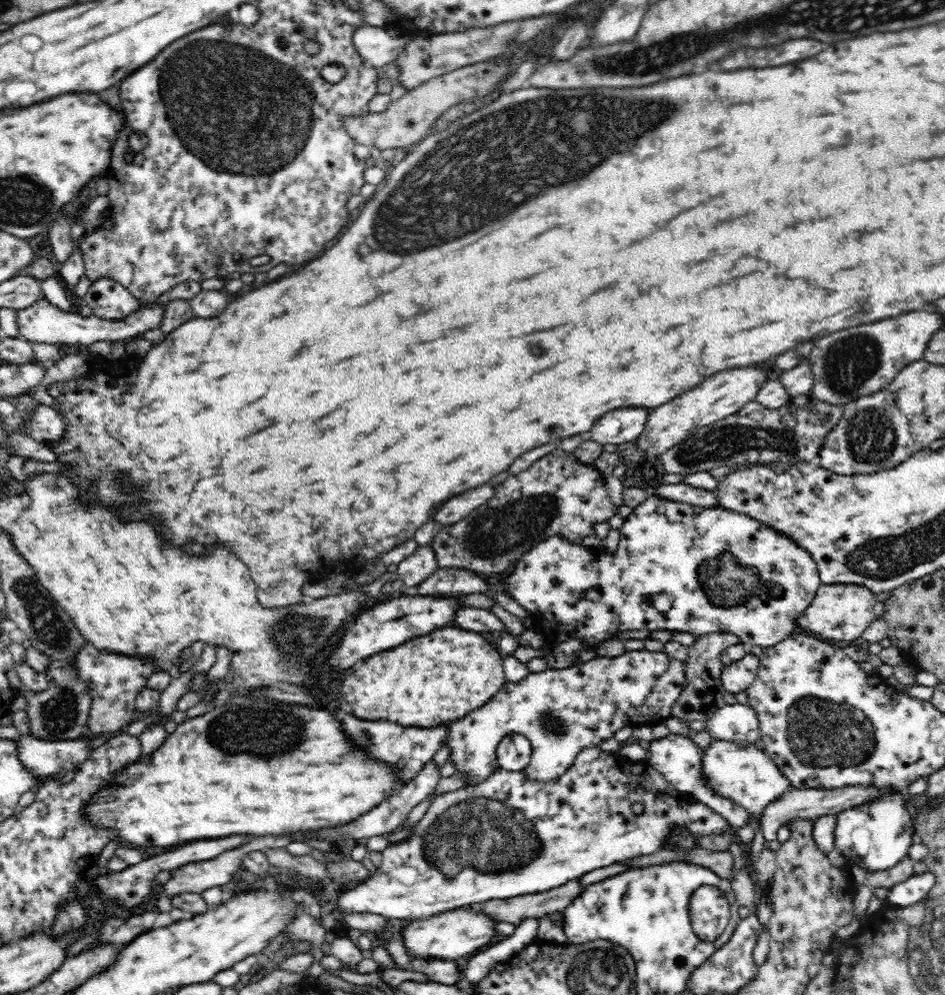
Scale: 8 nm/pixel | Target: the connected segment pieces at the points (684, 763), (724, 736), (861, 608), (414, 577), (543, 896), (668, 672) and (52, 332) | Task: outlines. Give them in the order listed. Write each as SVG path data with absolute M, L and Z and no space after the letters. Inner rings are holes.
M668 734L665 737L653 739L646 749L645 762L652 765L662 776L680 792L688 793L697 798L702 804L706 804L724 817L734 829L746 827L749 812L740 806L718 794L709 784L703 773L703 752L691 738L683 734Z
M747 704L724 705L704 721L704 731L712 739L752 744L760 736L758 718Z
M822 584L810 606L800 614L797 625L818 638L856 640L876 618L873 613L876 596L870 589L856 584Z
M431 545L417 547L411 555L399 562L397 567L397 573L407 591L417 588L428 576L440 568Z
M576 878L543 893L522 894L506 900L492 899L472 907L478 907L506 929L512 929L526 920L539 920L552 913L561 913L569 901L580 896L585 888L581 878Z
M647 649L625 651L624 653L614 657L602 657L595 656L589 661L583 662L578 665L566 666L566 668L548 668L542 672L531 672L528 676L517 683L508 681L503 684L503 687L492 696L492 698L482 707L477 708L475 711L469 712L467 716L462 717L458 721L454 721L454 724L449 726L449 733L447 734L447 745L450 747L450 761L456 764L457 774L460 772L468 772L470 776L473 776L473 780L476 782L482 782L486 780L494 770L498 770L501 766L498 764L496 749L500 741L509 734L521 734L530 741L532 745L531 759L528 766L523 770L524 774L530 780L537 780L537 782L550 782L550 780L556 780L558 776L562 776L574 762L576 754L582 750L582 748L588 748L588 746L598 746L604 738L612 738L612 735L616 730L620 728L626 728L626 726L636 725L651 725L660 724L668 717L671 717L672 704L678 700L678 696L684 688L684 667L681 660L673 659L669 657L664 651L651 652Z
M41 296L28 308L19 310L18 328L21 338L34 342L47 342L48 344L73 344L89 345L98 341L124 341L144 336L148 330L160 328L164 320L165 306L156 302L141 305L136 312L130 312L128 316L120 320L106 320L94 314L82 317L79 313L63 312L53 306L45 296Z

